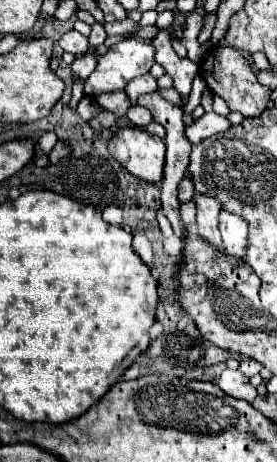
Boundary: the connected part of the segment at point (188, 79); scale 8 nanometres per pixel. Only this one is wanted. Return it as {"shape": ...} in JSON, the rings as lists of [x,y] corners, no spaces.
{"shape":[[[158,30],[158,34],[152,38],[152,44],[158,48],[156,62],[166,70],[168,76],[172,76],[174,88],[182,94],[184,110],[190,96],[192,82],[198,74],[198,64],[194,64],[188,58],[180,58],[172,48],[172,40],[174,36],[168,30]]]}

